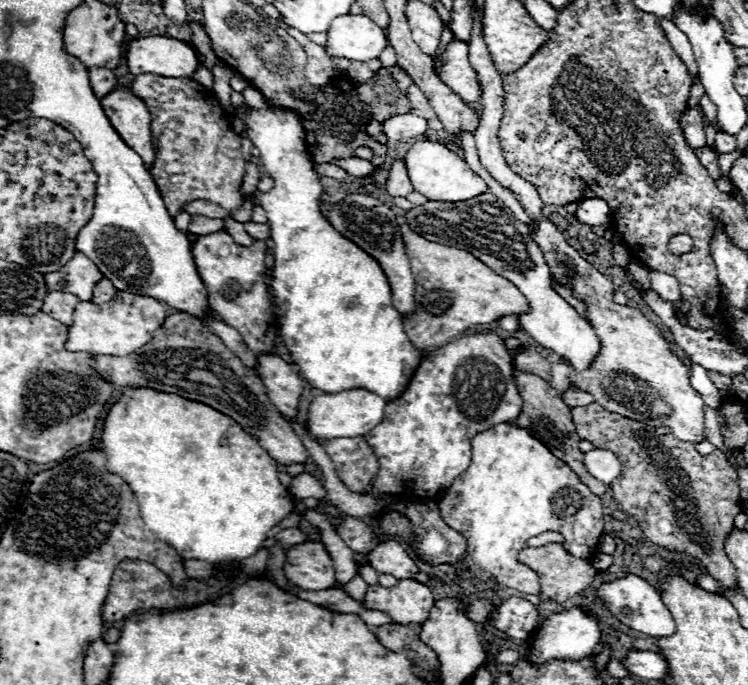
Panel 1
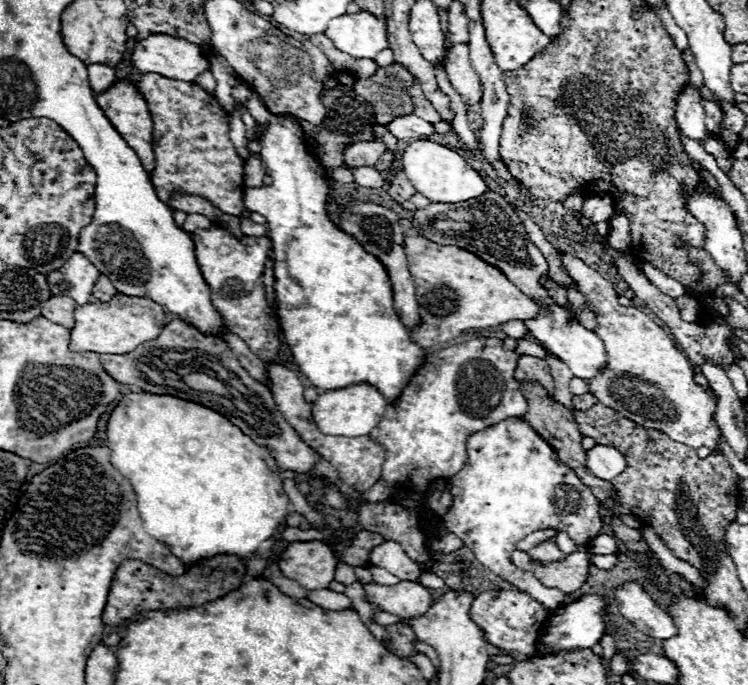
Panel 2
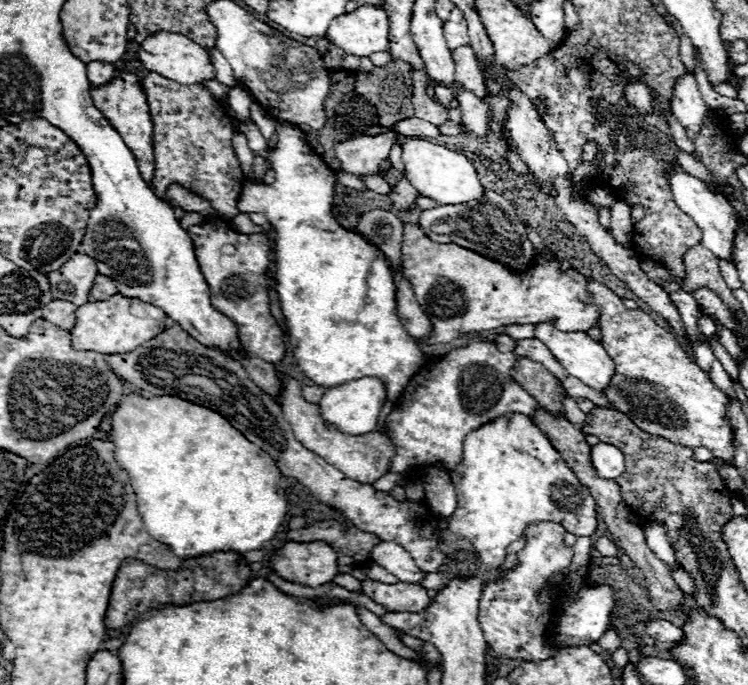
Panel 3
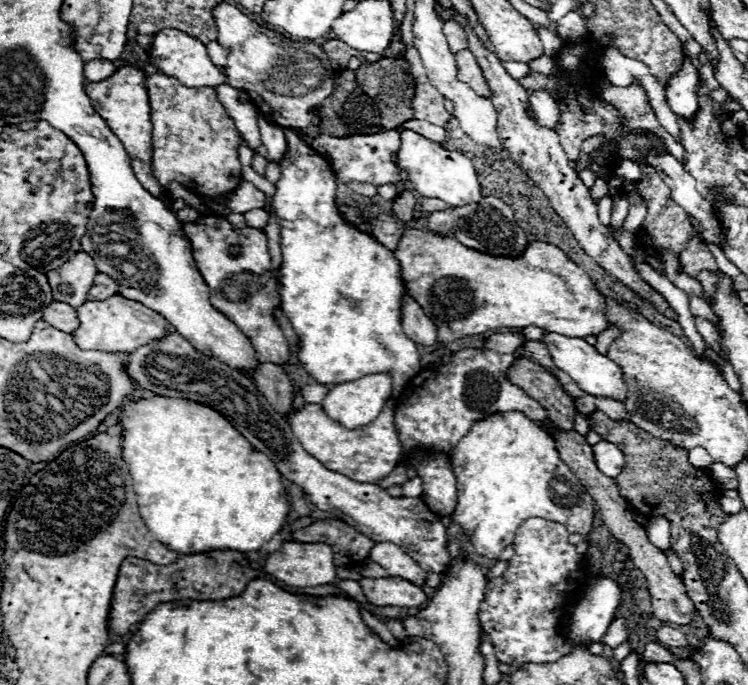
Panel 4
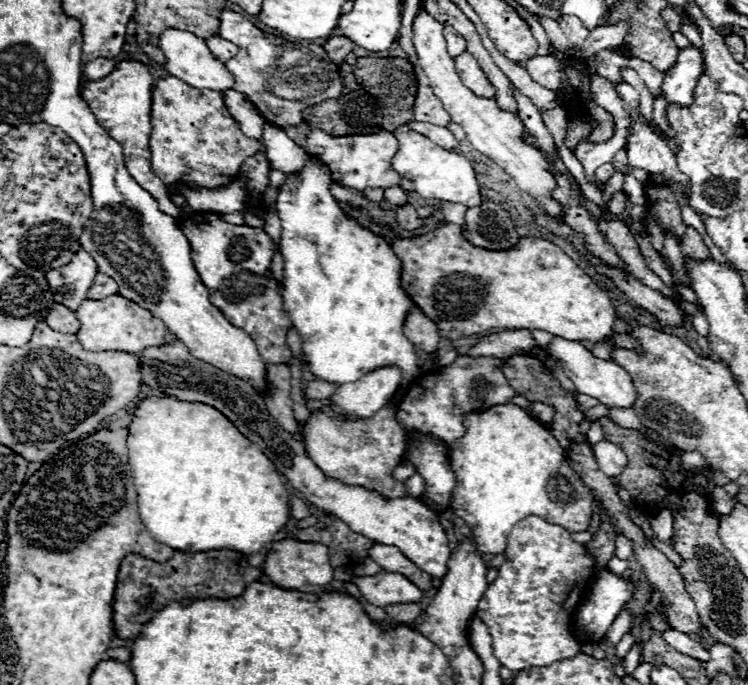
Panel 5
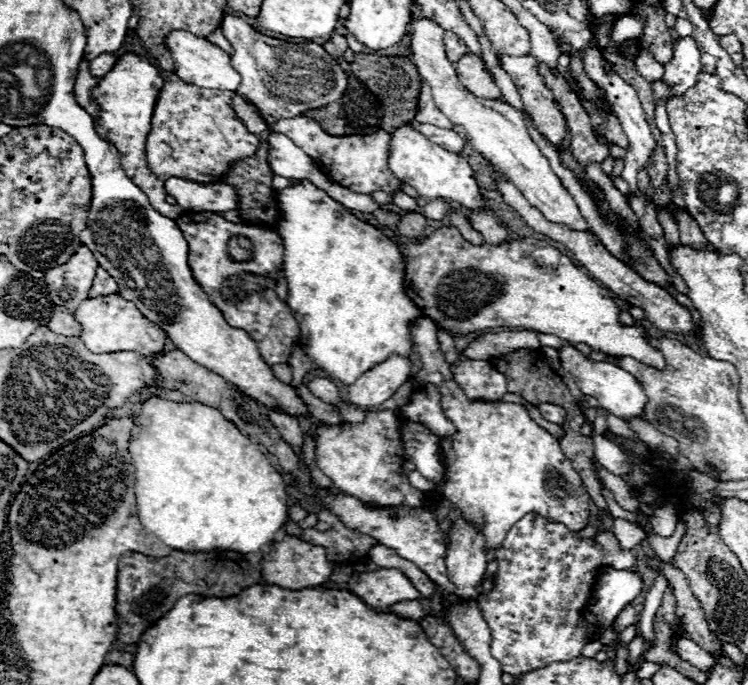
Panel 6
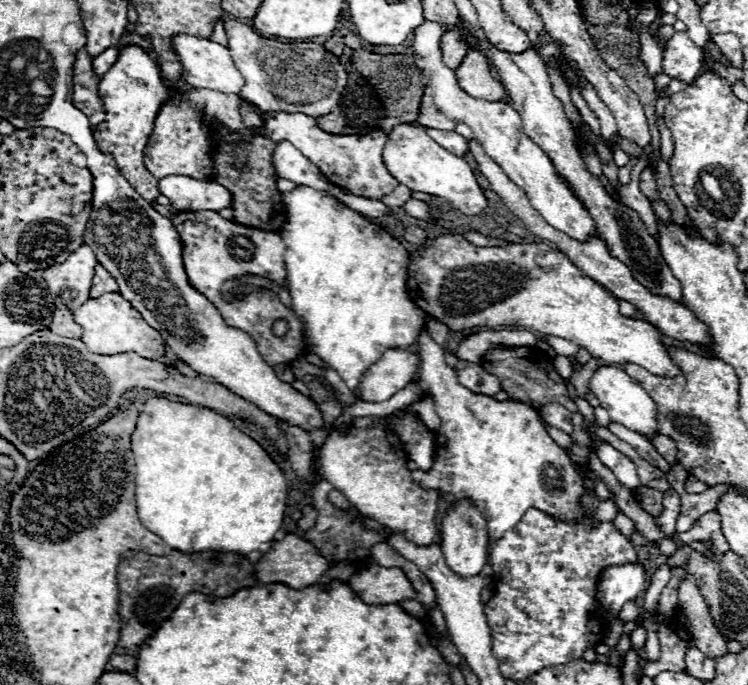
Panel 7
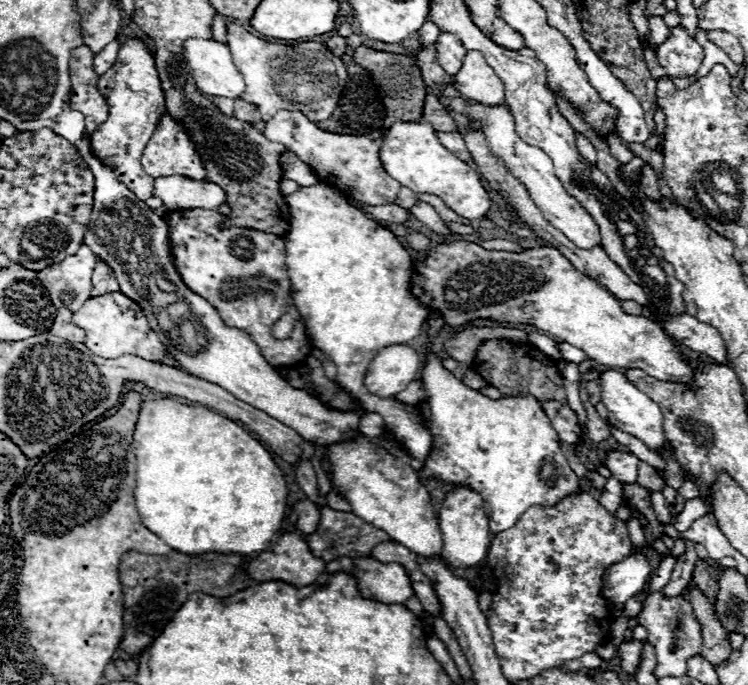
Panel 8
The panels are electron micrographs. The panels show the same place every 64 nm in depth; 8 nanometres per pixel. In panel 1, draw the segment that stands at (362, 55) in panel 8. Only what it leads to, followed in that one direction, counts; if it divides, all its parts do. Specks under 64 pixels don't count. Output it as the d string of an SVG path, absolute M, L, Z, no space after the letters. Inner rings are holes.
M390 66L390 68L380 68L366 84L356 86L356 92L362 98L362 102L366 102L370 106L374 120L384 122L396 114L408 114L410 112L410 102L406 100L406 88L410 84L412 84L410 76L400 66Z

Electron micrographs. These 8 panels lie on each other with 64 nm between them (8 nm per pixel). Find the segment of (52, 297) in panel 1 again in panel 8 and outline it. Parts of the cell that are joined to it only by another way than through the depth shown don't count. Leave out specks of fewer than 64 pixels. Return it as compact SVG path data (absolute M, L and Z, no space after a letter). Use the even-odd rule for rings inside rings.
M60 308L58 314L56 314L56 318L54 318L54 324L52 324L50 332L54 336L60 336L60 338L68 340L68 342L84 342L84 338L86 338L84 330L78 328L78 326L74 326L70 318L72 318L72 312L66 310L66 308Z

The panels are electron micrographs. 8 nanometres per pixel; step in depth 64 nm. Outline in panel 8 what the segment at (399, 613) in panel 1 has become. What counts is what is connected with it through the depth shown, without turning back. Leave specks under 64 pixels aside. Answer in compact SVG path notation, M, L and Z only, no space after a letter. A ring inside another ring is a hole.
M372 556L354 558L352 574L358 578L358 586L364 596L372 596L382 602L404 602L414 596L410 576L404 566L394 562L382 564Z

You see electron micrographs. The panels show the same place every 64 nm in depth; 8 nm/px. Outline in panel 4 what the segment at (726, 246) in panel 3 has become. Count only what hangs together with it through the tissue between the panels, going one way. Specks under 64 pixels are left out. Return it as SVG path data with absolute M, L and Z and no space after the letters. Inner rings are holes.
M654 152L646 154L646 164L658 170L658 176L670 186L674 202L682 206L688 214L696 216L702 224L702 240L714 242L720 246L718 238L718 222L710 204L696 192L696 180L682 168L682 164L668 152Z

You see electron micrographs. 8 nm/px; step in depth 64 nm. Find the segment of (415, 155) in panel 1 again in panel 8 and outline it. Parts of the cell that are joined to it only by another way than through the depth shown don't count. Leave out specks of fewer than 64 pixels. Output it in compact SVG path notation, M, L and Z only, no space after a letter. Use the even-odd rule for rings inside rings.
M396 122L392 124L382 138L380 146L380 162L384 170L398 180L402 186L414 190L416 194L434 194L438 196L450 210L468 220L484 218L492 206L490 194L480 182L476 170L458 160L452 152L448 152L436 138L436 130L428 122Z

